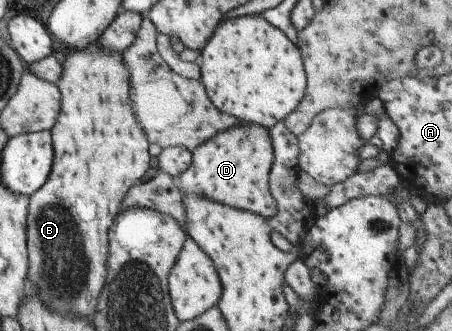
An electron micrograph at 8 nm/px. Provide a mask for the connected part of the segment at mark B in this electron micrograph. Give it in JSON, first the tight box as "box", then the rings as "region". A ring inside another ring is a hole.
{"box":[26,42,149,315],"region":[[[97,42],[63,52],[66,55],[59,58],[61,71],[55,83],[60,93],[60,110],[50,129],[52,166],[46,182],[29,196],[27,206],[26,279],[29,285],[38,289],[43,303],[58,314],[89,315],[106,276],[107,230],[121,211],[119,204],[124,193],[139,182],[149,167],[149,145],[130,106],[130,71],[124,64],[122,52],[102,50]]]}

